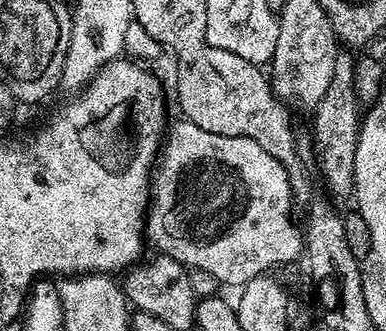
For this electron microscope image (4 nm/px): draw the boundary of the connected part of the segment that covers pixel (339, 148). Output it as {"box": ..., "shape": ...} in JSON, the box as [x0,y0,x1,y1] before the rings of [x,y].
{"box":[312,50,360,200],"shape":[[[339,50],[338,56],[336,57],[336,66],[332,73],[332,81],[330,84],[328,84],[328,93],[324,93],[324,97],[322,97],[318,102],[317,106],[312,109],[312,115],[314,115],[314,131],[312,130],[312,147],[313,150],[316,152],[316,159],[318,155],[319,165],[322,166],[322,179],[324,182],[326,182],[327,189],[331,191],[331,193],[329,192],[329,194],[333,196],[335,200],[349,200],[354,193],[354,166],[356,165],[356,145],[358,144],[358,128],[360,126],[360,113],[358,115],[358,110],[360,110],[360,104],[358,102],[358,94],[356,93],[356,69],[354,68],[356,59],[355,56],[352,57],[349,54],[353,55],[349,50]]]}

